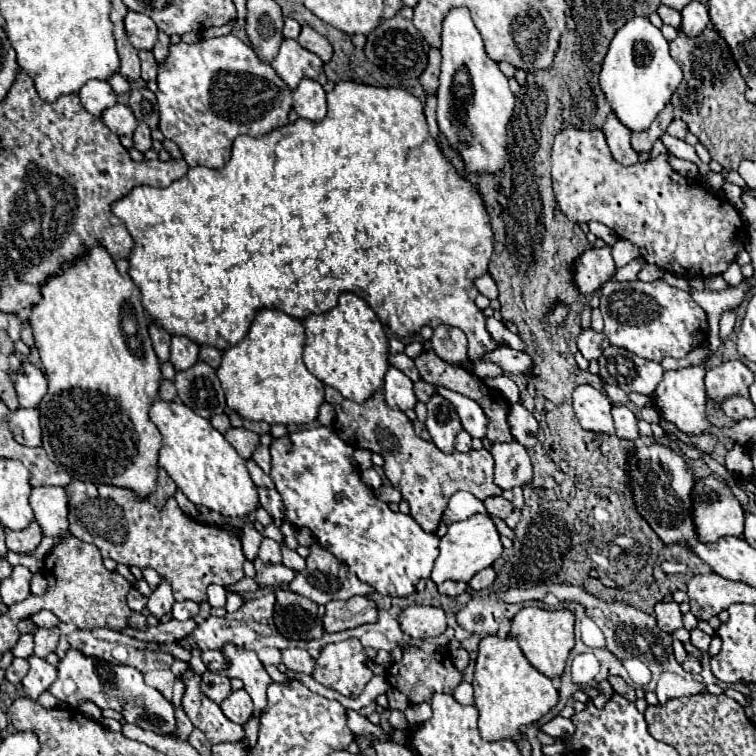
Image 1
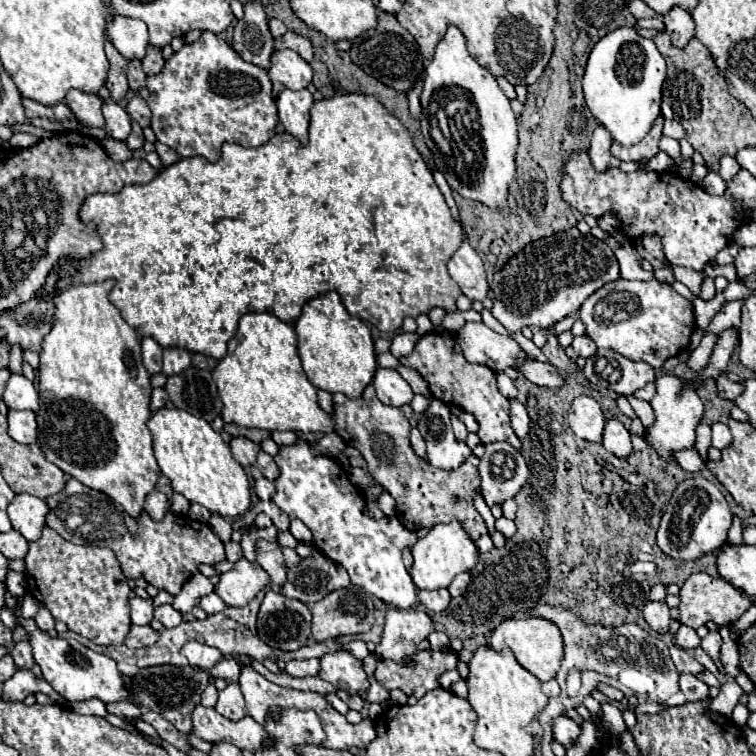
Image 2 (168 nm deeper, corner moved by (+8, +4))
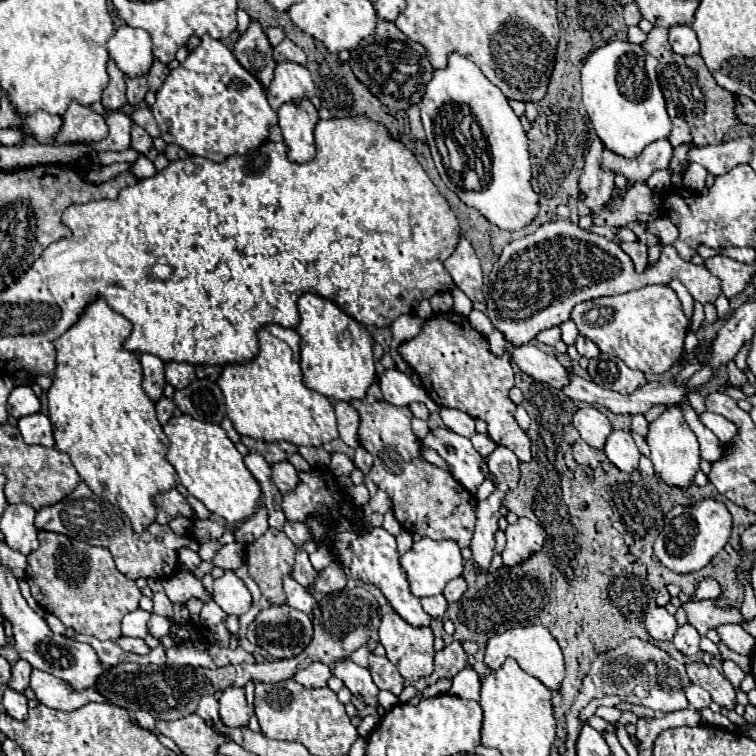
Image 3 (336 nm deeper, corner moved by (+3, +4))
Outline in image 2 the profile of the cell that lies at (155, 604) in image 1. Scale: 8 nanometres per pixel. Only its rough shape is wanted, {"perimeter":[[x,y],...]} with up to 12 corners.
{"perimeter":[[131,599],[131,625],[149,625],[151,599]]}

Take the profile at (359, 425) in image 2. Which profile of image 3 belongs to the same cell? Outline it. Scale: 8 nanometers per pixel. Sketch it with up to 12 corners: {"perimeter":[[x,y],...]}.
{"perimeter":[[378,383],[350,403],[400,525],[468,547],[476,497],[420,457]]}

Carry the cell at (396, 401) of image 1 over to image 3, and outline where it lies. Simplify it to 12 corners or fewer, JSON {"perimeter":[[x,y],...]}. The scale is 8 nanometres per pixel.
{"perimeter":[[398,369],[380,373],[380,389],[392,405],[434,405],[422,387]]}

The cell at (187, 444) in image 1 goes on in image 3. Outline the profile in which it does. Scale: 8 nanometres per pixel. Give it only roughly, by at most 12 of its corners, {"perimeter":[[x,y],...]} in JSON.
{"perimeter":[[164,425],[180,483],[228,523],[254,515],[260,485],[220,425]]}

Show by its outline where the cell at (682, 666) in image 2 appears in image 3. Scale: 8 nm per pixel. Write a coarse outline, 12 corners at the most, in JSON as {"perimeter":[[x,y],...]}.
{"perimeter":[[704,661],[686,665],[690,681],[720,707],[736,705],[734,687]]}

